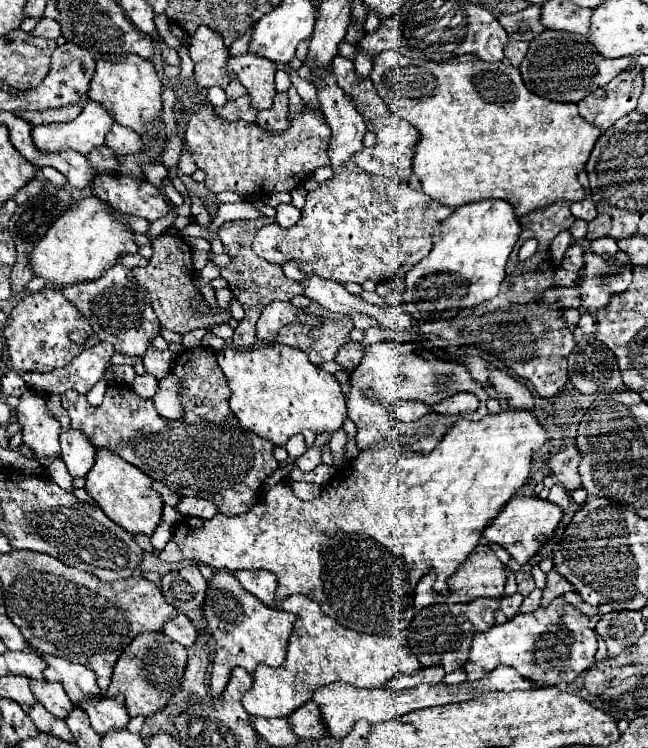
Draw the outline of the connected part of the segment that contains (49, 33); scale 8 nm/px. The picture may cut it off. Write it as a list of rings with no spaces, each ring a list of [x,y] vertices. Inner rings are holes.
[[[42,18],[38,20],[36,28],[32,30],[34,36],[44,36],[44,38],[58,38],[60,36],[60,26],[56,20],[50,20],[50,18]]]

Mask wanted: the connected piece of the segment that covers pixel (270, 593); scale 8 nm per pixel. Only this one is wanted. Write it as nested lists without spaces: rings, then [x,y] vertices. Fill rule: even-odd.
[[[236,570],[234,572],[236,580],[240,582],[240,586],[250,592],[252,596],[256,596],[262,604],[274,608],[276,600],[274,600],[274,592],[276,592],[276,578],[272,576],[272,572],[266,570]]]

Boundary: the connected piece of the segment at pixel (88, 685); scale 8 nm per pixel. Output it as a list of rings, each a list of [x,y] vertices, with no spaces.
[[[40,654],[40,656],[44,660],[48,660],[48,668],[44,670],[46,680],[60,682],[74,706],[78,706],[84,698],[102,698],[104,696],[104,692],[96,684],[96,674],[92,670],[88,670],[80,664],[72,664],[64,658],[44,656],[44,654]]]

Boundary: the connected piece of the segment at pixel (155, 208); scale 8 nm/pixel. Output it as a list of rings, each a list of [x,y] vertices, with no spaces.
[[[100,174],[92,184],[92,194],[106,200],[122,214],[132,214],[154,222],[168,214],[168,204],[160,190],[146,180],[132,180],[118,174]]]

